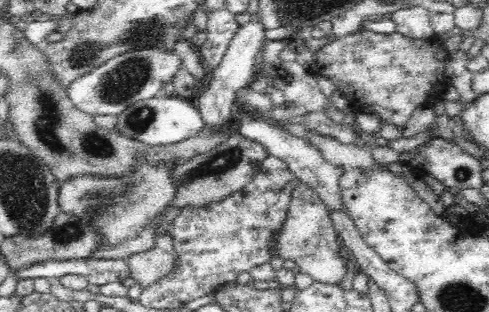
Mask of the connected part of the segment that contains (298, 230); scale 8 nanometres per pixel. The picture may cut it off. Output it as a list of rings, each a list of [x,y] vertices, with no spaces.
[[[300,182],[292,194],[283,228],[273,242],[273,252],[281,258],[295,261],[300,271],[309,274],[311,278],[334,283],[341,281],[347,272],[346,263],[339,253],[340,244],[341,240],[329,218],[326,204],[311,187]]]

